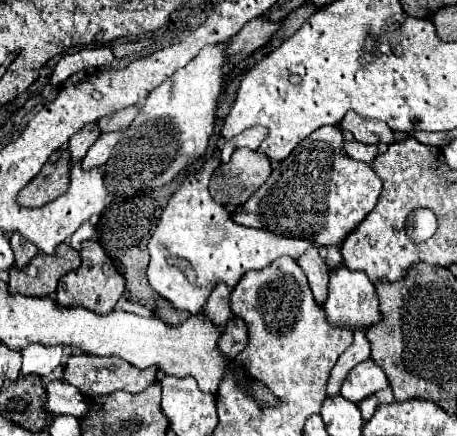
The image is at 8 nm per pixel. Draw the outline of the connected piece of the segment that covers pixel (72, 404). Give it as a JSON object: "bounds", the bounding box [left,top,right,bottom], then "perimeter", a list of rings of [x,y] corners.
{"bounds":[45,380,89,418],"perimeter":[[[53,380],[47,384],[47,404],[45,410],[53,416],[71,414],[75,418],[83,418],[87,414],[89,402],[75,386],[65,380]]]}

